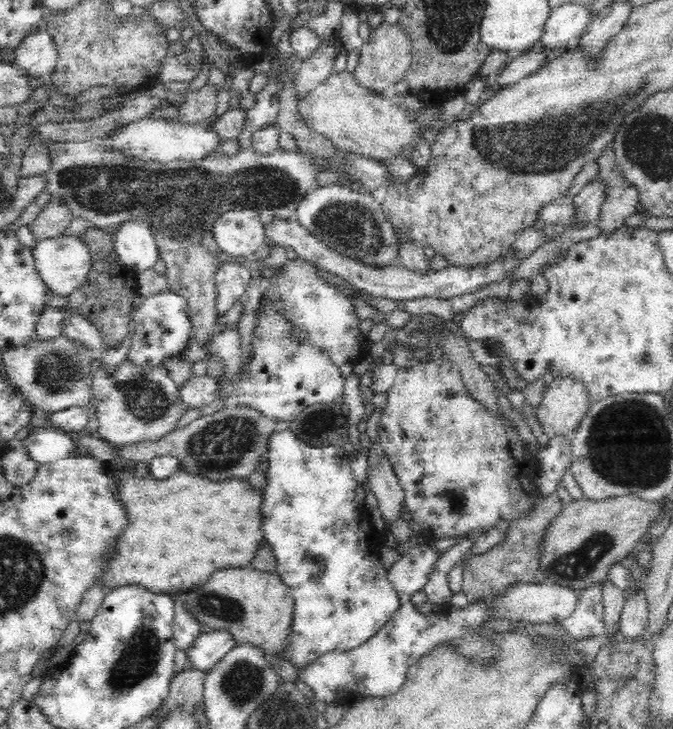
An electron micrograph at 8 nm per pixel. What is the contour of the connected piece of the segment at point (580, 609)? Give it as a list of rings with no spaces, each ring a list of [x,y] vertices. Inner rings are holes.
[[[598,580],[579,591],[578,604],[573,614],[565,619],[564,629],[572,637],[598,636],[605,632],[605,580]]]

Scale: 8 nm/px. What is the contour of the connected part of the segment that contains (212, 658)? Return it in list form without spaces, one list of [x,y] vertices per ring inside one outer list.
[[[211,630],[208,633],[200,633],[186,651],[187,665],[208,671],[236,644],[237,642],[228,632]]]

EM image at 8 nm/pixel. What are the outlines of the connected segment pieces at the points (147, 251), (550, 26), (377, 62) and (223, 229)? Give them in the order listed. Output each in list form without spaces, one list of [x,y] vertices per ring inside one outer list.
[[[130,221],[125,225],[119,224],[116,232],[115,251],[124,266],[148,270],[156,266],[158,259],[164,258],[146,223]]]
[[[564,4],[552,10],[546,22],[546,34],[542,36],[545,48],[565,49],[569,43],[574,44],[584,33],[594,18],[592,10],[586,5]]]
[[[383,23],[370,35],[369,42],[360,48],[359,57],[358,66],[353,72],[356,83],[372,91],[374,95],[397,97],[396,86],[405,78],[413,58],[410,55],[410,40],[406,34],[397,25],[389,26]]]
[[[236,206],[217,216],[212,231],[220,252],[250,257],[266,241],[267,223],[257,210]]]

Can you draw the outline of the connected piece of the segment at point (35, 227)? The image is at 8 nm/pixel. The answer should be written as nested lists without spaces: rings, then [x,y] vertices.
[[[49,202],[28,228],[32,231],[32,237],[38,242],[44,239],[53,239],[66,230],[73,218],[68,205],[60,202]]]

